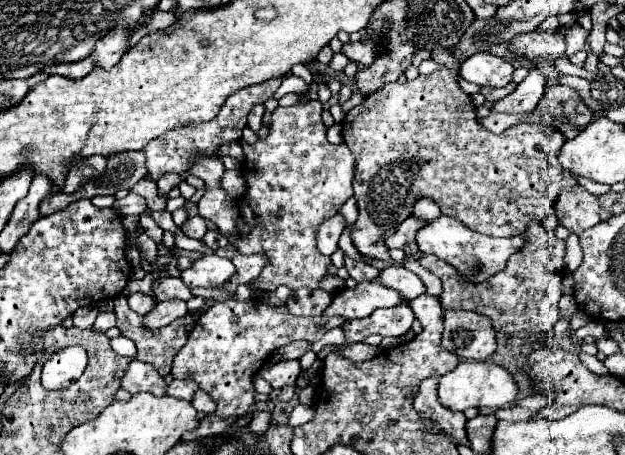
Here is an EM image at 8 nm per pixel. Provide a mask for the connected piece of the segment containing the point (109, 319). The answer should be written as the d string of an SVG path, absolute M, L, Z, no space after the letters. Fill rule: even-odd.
M100 312L98 318L96 318L96 322L94 322L94 326L92 326L92 330L106 332L106 330L112 328L114 324L116 324L116 316L114 316L114 312Z

